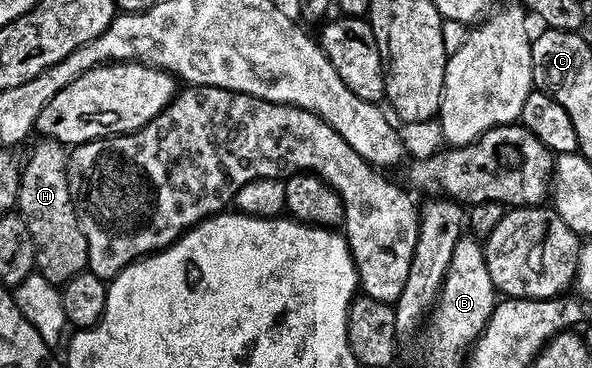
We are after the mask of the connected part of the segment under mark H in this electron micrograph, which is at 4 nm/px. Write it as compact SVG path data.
M50 138L37 141L21 168L16 207L34 241L37 274L51 283L63 285L68 283L70 277L87 270L89 245L81 231L76 206L69 191L67 148Z

